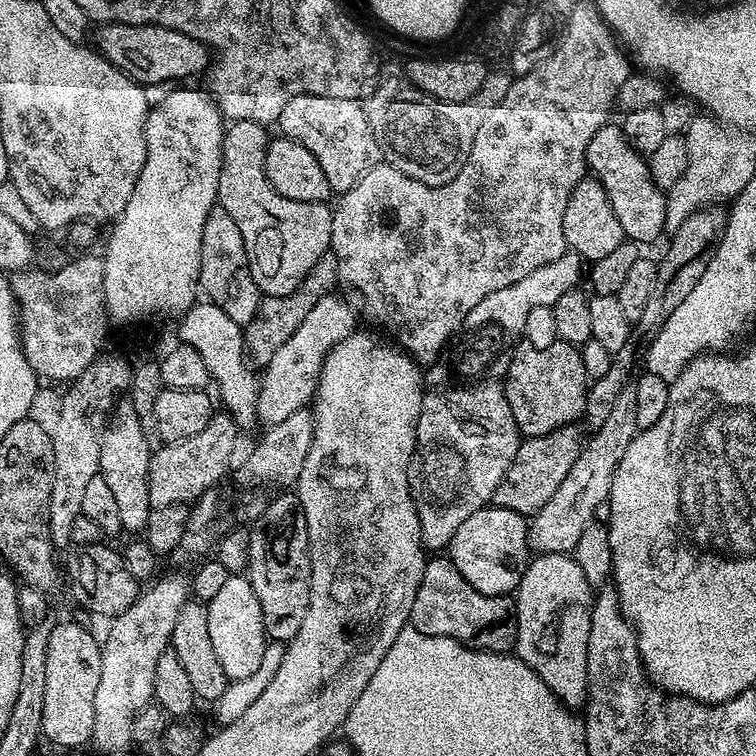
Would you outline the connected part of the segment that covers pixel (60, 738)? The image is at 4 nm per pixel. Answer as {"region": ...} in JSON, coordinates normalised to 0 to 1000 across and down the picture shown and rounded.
{"region":[[[74,825],[61,862],[61,929],[56,929],[57,978],[79,989],[106,989],[124,971],[124,926],[135,892],[134,853],[106,825]]]}

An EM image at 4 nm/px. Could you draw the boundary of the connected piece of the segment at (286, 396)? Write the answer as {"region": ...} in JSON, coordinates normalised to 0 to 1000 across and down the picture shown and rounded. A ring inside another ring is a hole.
{"region":[[[440,389],[426,394],[410,415],[405,415],[399,431],[389,437],[384,452],[370,459],[368,468],[357,474],[357,479],[348,488],[344,507],[344,530],[339,534],[339,549],[343,560],[358,563],[384,553],[394,542],[407,540],[418,522],[418,511],[423,507],[423,491],[429,488],[429,476],[434,467],[464,444],[471,429],[472,409],[448,397],[448,390]],[[471,411],[471,413],[470,413]],[[471,429],[471,430],[470,430]]]}

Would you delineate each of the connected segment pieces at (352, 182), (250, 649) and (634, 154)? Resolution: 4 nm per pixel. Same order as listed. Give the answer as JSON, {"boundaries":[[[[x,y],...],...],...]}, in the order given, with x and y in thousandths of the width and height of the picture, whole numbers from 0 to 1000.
{"boundaries":[[[[399,124],[378,138],[368,160],[369,169],[374,184],[405,193],[405,198],[421,209],[421,220],[426,220],[440,255],[454,257],[474,246],[489,225],[505,216],[500,183],[495,183],[495,172],[489,172],[487,149],[476,132]]],[[[307,759],[283,792],[274,798],[278,817],[278,849],[288,864],[288,876],[299,886],[303,901],[328,897],[347,880],[352,851],[347,802],[333,779],[333,769],[323,759]]],[[[800,164],[786,177],[786,183],[780,183],[775,217],[782,231],[802,251],[812,283],[817,283],[817,294],[823,294],[827,313],[853,325],[880,306],[881,259],[864,241],[856,210],[825,180],[824,168],[815,165],[813,169],[812,164]]]]}

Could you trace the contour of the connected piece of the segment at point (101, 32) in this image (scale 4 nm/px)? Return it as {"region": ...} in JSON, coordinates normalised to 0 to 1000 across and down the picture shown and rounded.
{"region":[[[138,29],[127,42],[126,67],[139,74],[160,95],[175,102],[181,111],[235,108],[247,101],[259,101],[278,85],[278,69],[263,53],[251,50],[235,40],[225,40],[208,32],[151,32]]]}

